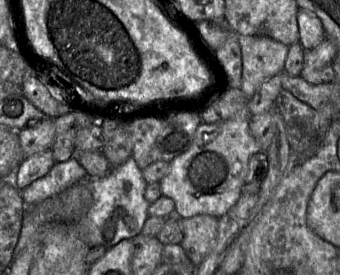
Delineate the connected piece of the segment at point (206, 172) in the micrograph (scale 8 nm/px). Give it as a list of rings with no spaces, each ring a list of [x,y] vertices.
[[[233,118],[221,123],[202,122],[187,151],[169,163],[167,174],[159,182],[163,196],[175,202],[178,218],[196,215],[225,215],[242,195],[242,186],[252,155],[261,147],[249,130],[250,118]]]

